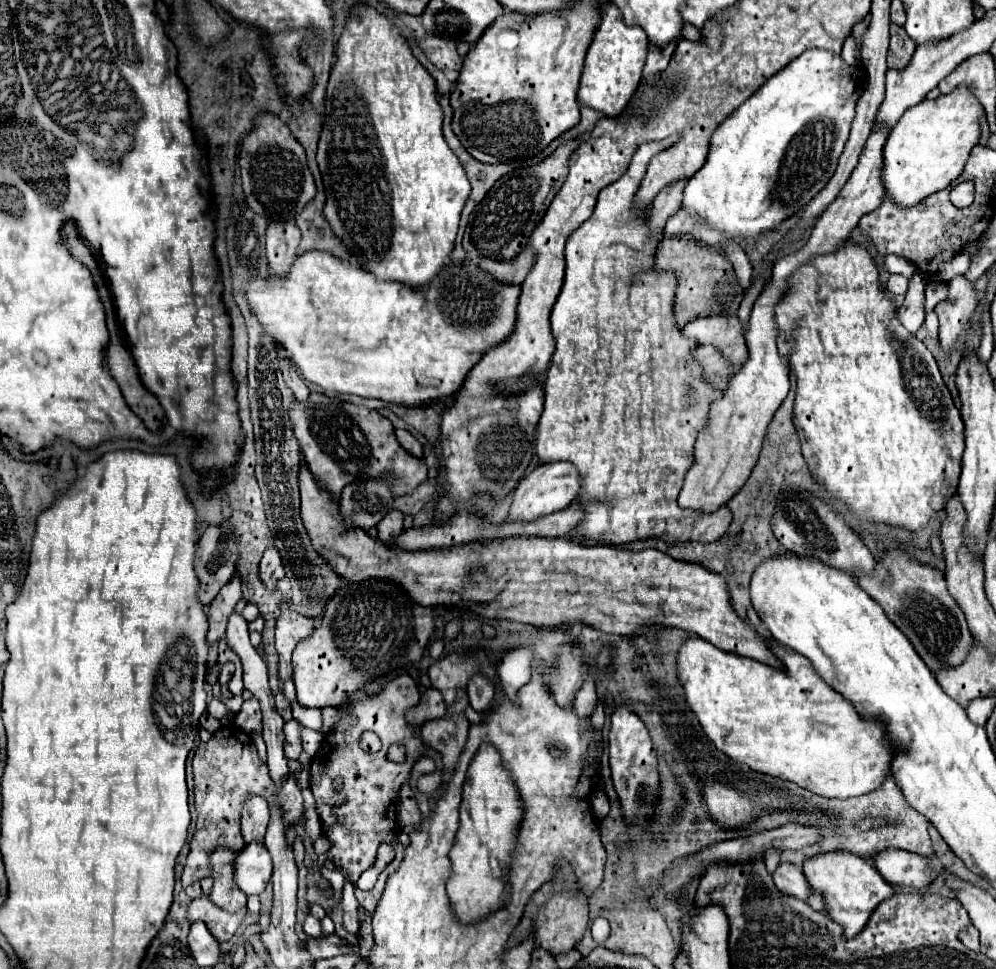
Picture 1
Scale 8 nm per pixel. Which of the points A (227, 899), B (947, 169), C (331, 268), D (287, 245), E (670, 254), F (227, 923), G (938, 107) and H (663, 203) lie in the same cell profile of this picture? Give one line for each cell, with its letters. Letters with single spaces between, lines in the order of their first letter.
A
B G
C
D
E
F
H

